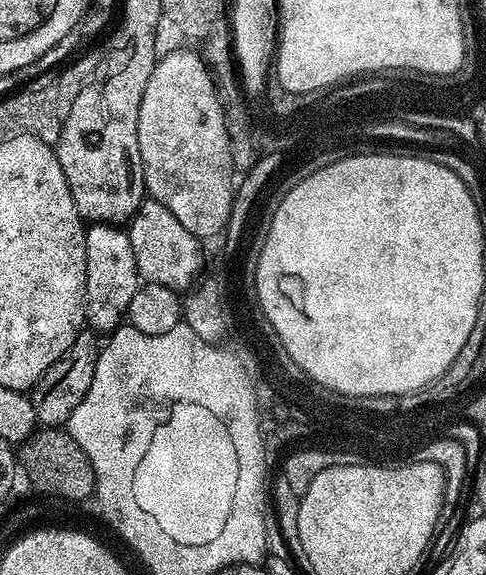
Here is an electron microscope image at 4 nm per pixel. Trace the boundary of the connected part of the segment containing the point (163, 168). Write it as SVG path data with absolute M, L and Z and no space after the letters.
M171 50L164 58L162 55L156 61L153 72L149 76L149 84L145 84L145 96L141 96L141 108L139 109L139 119L137 120L137 140L141 148L143 185L146 193L154 201L165 204L165 208L169 208L169 212L173 212L173 216L177 216L181 228L189 228L189 232L193 232L196 238L208 240L207 238L213 237L214 234L222 235L227 229L233 195L233 181L231 182L231 174L233 175L233 167L231 165L231 138L227 134L227 125L225 124L225 116L223 115L223 104L219 101L219 92L215 89L215 83L211 80L211 72L208 70L206 62L203 61L202 57L196 51L194 54L191 50Z

